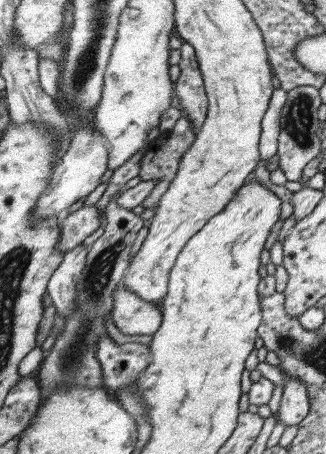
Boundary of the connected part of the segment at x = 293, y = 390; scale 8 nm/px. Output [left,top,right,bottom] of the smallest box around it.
[277,377,310,428]

